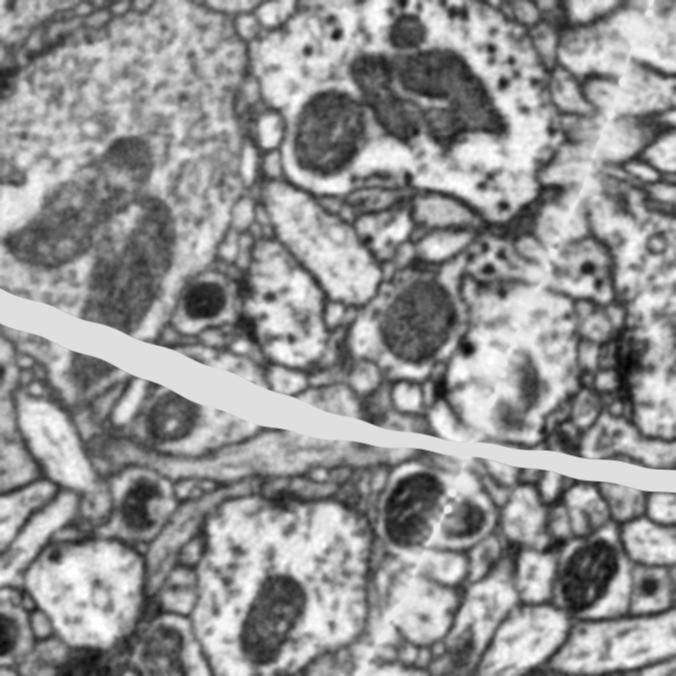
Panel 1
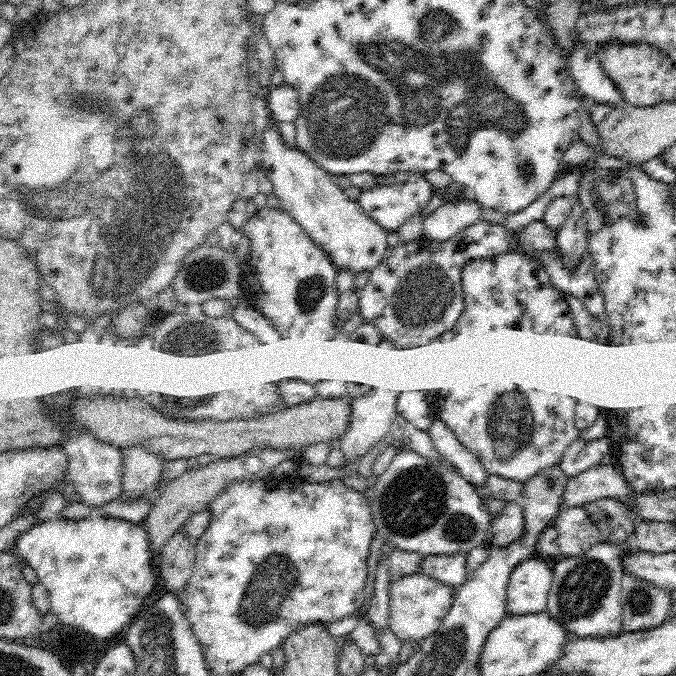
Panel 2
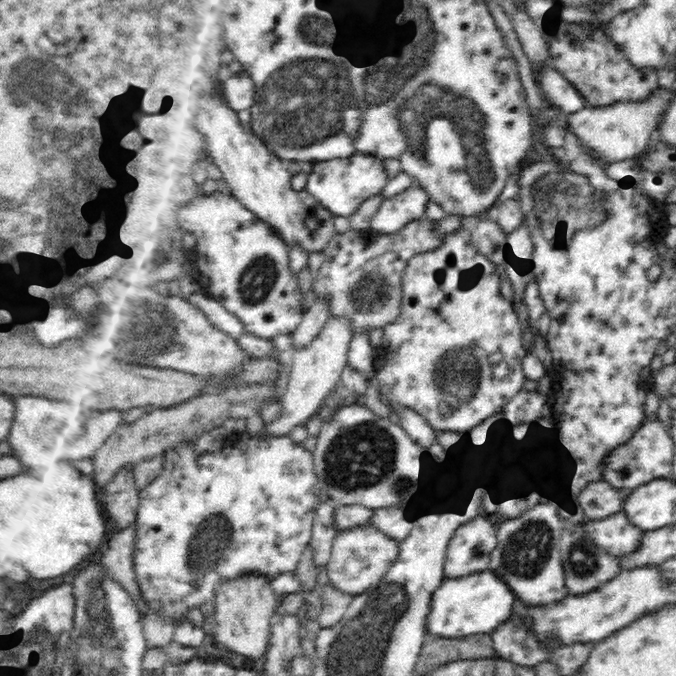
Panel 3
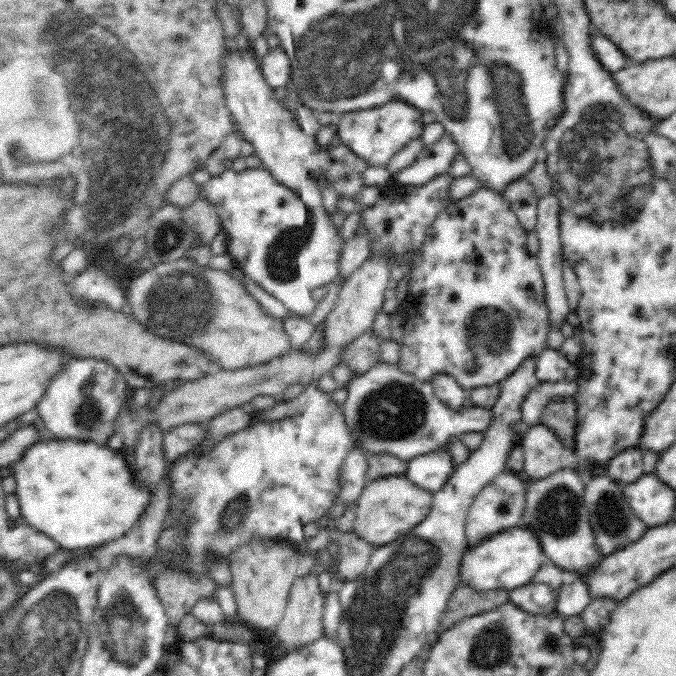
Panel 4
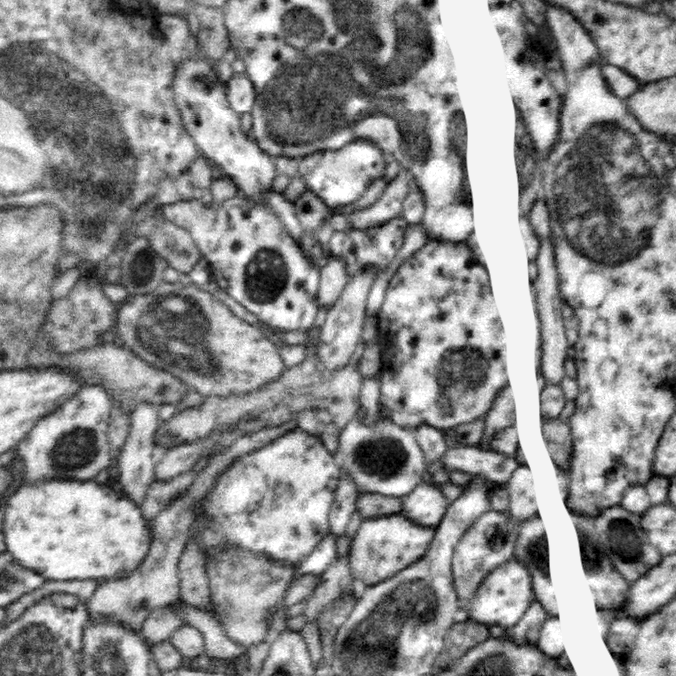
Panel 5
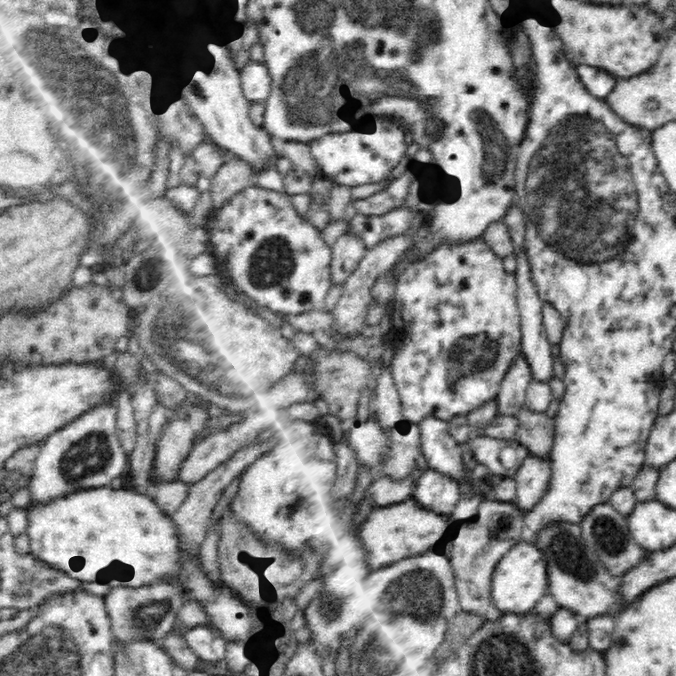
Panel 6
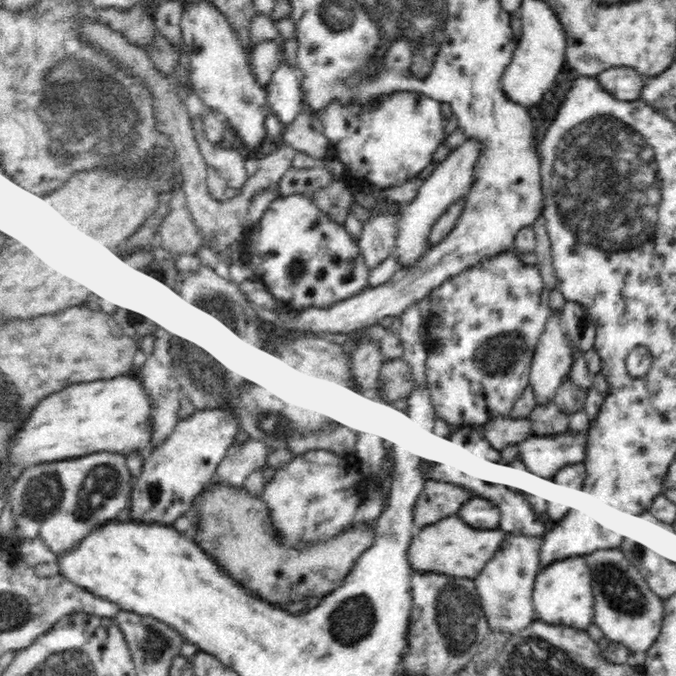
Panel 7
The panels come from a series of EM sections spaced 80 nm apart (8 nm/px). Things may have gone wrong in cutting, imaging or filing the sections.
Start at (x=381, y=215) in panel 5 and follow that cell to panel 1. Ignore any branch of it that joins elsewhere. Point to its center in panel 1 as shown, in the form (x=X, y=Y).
(x=438, y=246)

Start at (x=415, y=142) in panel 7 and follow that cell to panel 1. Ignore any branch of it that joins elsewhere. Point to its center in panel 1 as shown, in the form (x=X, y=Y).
(x=383, y=233)

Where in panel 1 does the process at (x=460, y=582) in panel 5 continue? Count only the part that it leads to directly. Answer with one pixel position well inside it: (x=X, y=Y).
(x=533, y=575)

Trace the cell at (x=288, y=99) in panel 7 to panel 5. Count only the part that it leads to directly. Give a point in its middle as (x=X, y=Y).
(x=240, y=90)

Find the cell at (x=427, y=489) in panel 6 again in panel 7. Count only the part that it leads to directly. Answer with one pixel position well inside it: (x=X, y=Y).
(x=479, y=513)

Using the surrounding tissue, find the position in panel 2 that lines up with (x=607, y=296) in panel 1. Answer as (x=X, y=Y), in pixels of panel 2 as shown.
(x=604, y=299)

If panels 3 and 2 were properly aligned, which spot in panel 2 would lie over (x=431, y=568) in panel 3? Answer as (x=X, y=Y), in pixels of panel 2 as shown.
(x=492, y=609)

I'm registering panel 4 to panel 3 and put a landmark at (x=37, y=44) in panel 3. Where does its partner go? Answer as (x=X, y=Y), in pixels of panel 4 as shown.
(x=76, y=6)

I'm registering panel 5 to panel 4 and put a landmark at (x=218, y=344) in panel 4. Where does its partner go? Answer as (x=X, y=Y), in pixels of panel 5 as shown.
(x=205, y=370)

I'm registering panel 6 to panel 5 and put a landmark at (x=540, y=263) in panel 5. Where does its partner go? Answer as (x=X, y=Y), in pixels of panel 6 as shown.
(x=518, y=260)

